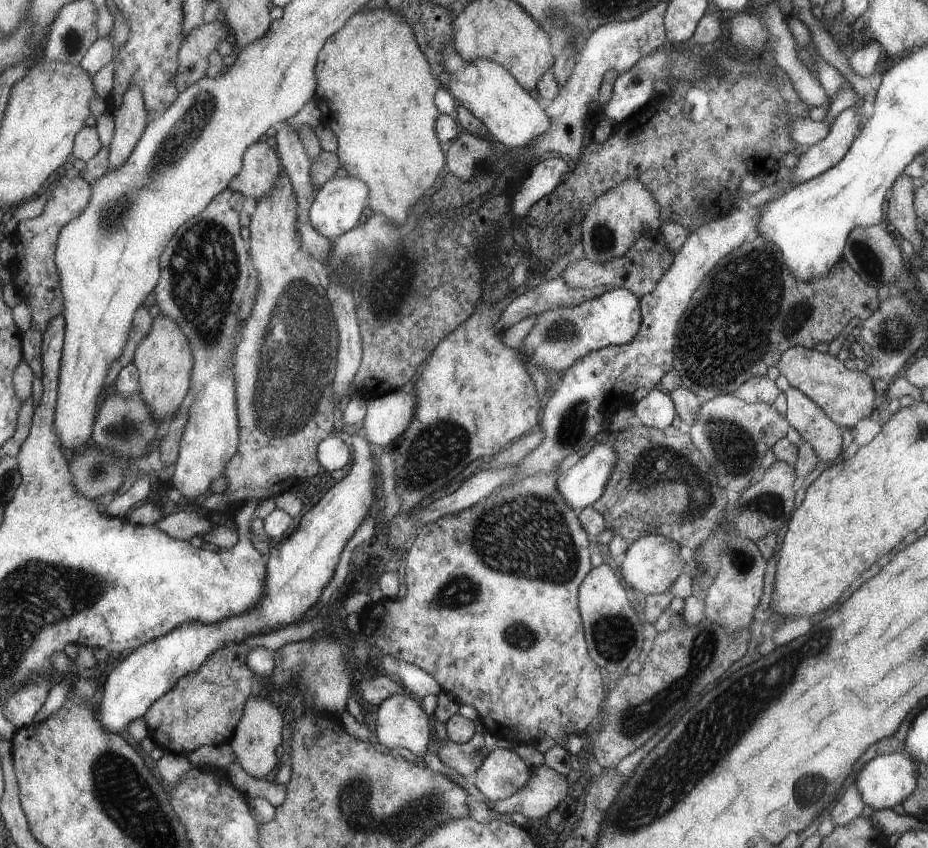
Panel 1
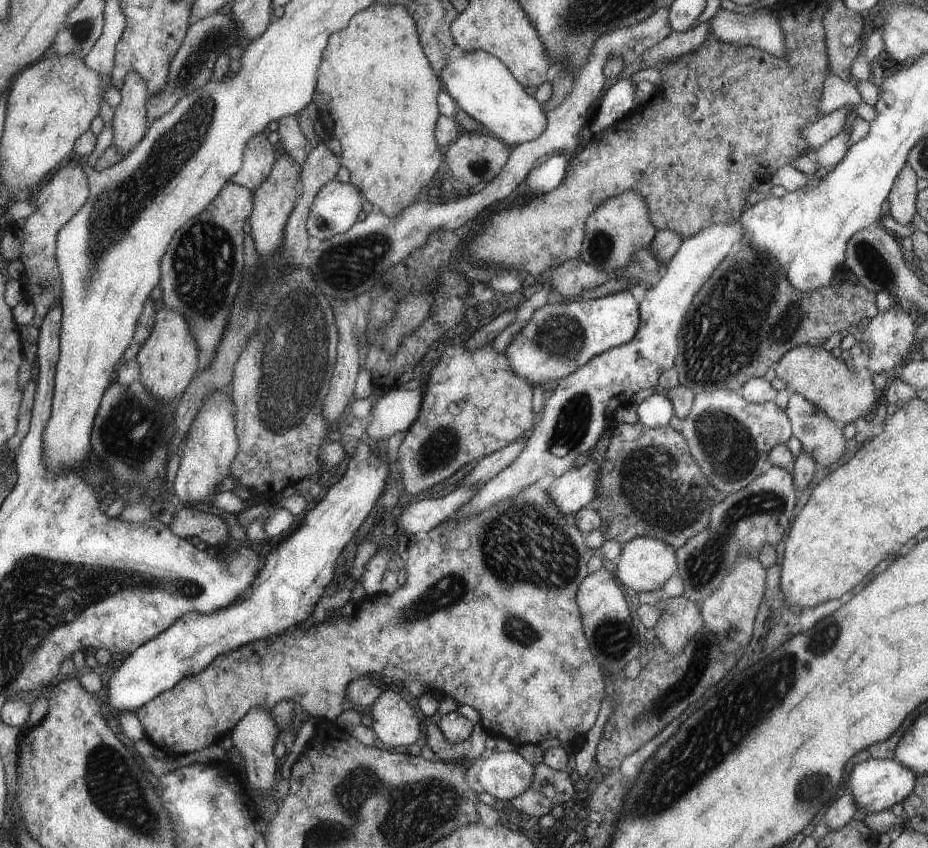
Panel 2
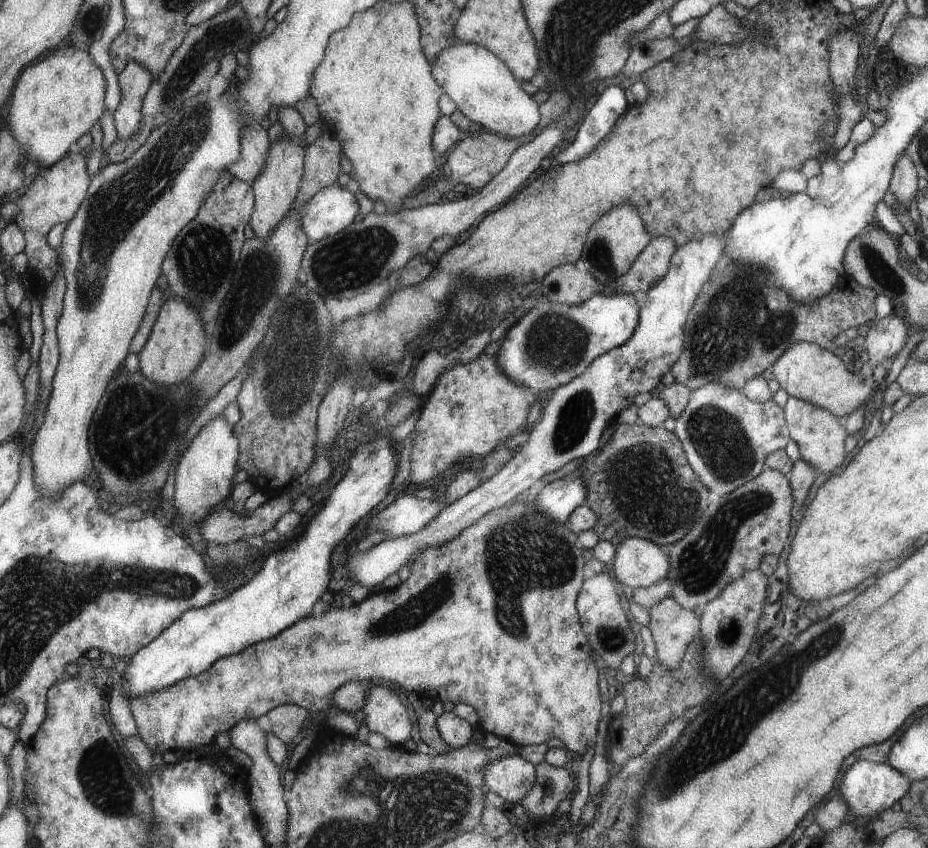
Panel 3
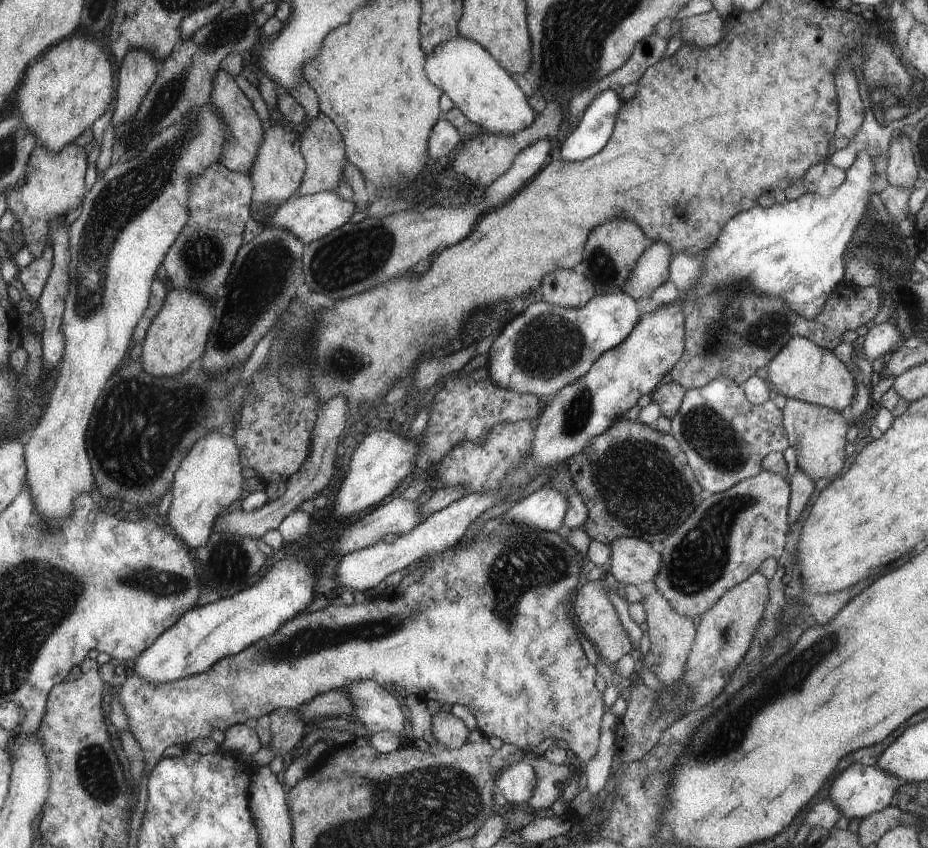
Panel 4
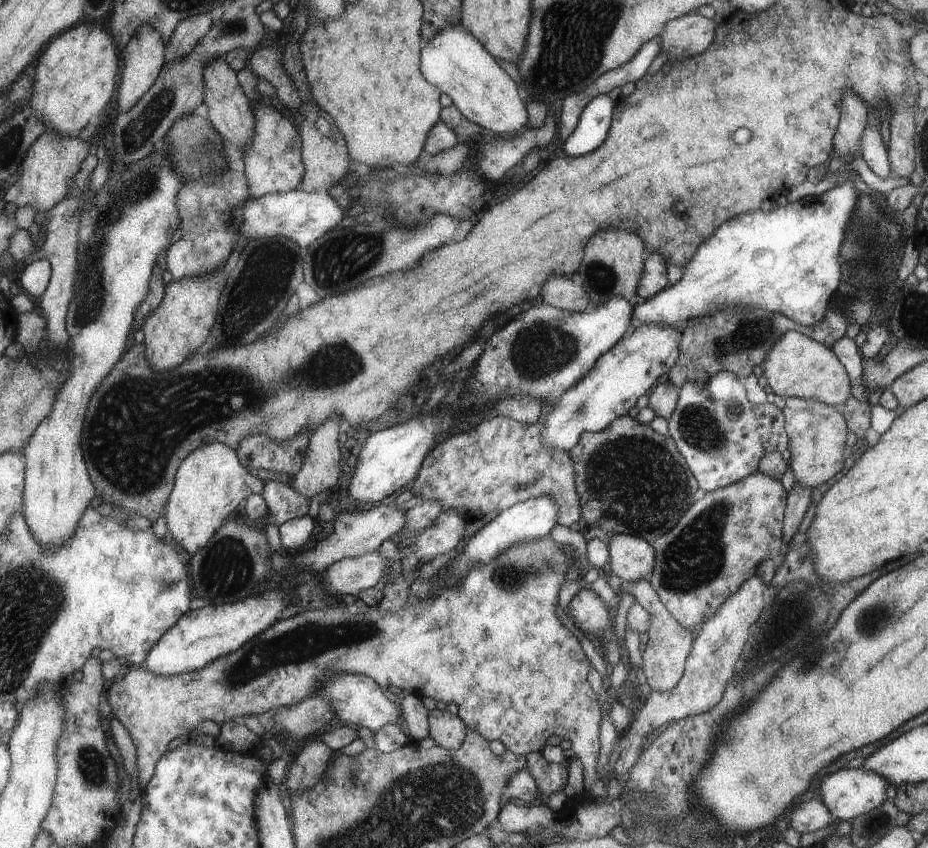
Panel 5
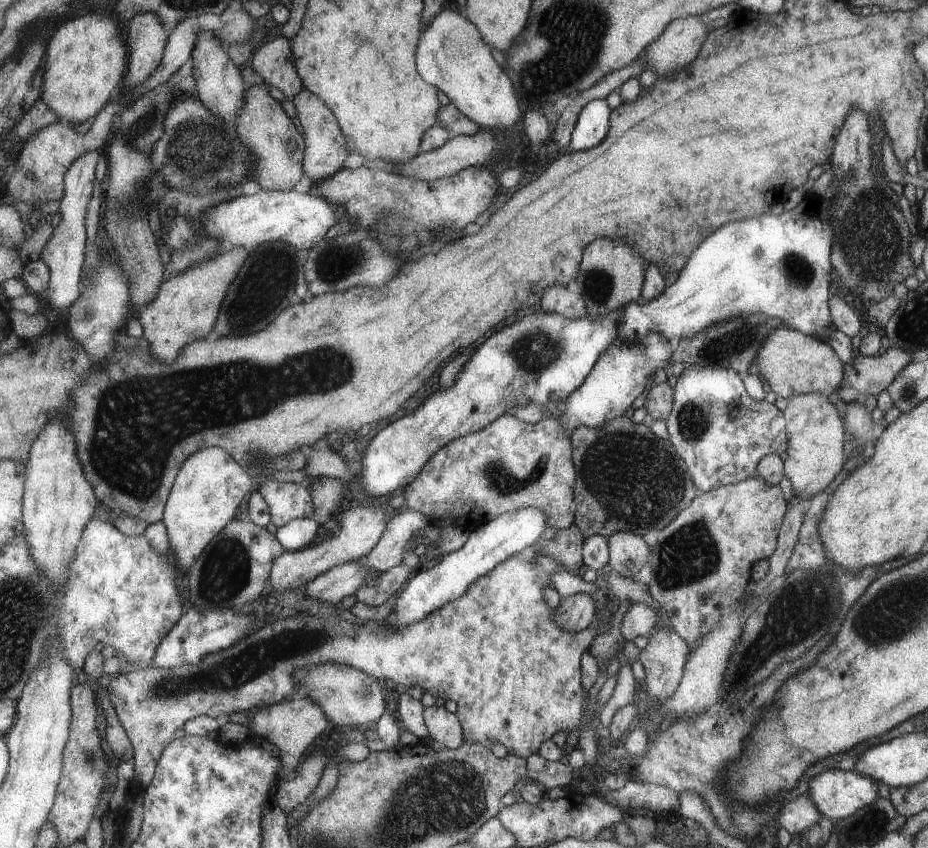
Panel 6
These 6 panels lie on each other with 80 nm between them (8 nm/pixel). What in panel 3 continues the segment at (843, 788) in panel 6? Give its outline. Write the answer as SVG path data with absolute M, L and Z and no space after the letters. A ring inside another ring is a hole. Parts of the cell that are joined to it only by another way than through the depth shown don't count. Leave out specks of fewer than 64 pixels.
M866 760L857 762L857 766L849 766L849 770L843 774L841 784L839 786L839 796L848 806L849 815L871 816L875 814L883 814L886 810L890 810L893 802L904 796L908 790L911 781L888 764L877 764Z

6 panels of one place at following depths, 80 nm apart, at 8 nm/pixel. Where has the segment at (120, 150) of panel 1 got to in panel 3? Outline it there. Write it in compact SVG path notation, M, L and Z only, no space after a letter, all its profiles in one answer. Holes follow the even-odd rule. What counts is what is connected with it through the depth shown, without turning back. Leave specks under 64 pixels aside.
M129 62L125 72L119 75L121 100L113 113L117 136L119 140L127 140L133 134L137 134L137 130L141 128L141 120L143 120L143 109L145 93L151 88L153 82L151 74L145 70L145 66L141 66L139 62Z

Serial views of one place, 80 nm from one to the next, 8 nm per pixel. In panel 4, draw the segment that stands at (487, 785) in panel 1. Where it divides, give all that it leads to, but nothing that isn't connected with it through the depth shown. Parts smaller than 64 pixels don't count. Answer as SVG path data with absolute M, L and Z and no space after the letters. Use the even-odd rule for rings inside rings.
M523 760L510 764L496 776L497 790L504 796L507 805L511 806L520 806L523 802L527 802L531 798L535 783L536 776L532 766L527 764L527 761L523 762Z

